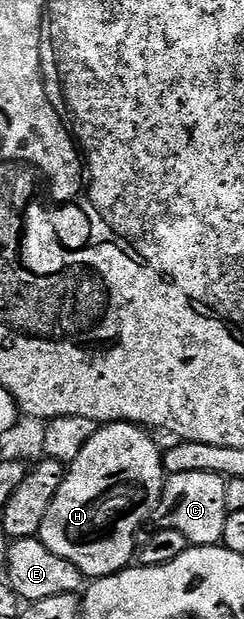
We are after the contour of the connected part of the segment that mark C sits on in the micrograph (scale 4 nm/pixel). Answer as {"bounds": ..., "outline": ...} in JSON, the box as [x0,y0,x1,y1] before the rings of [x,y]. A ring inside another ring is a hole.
{"bounds":[153,473,228,547],"outline":[[[177,473],[167,475],[163,496],[157,505],[153,523],[158,530],[177,529],[192,547],[213,547],[222,544],[228,509],[225,493],[228,480],[217,473]]]}

